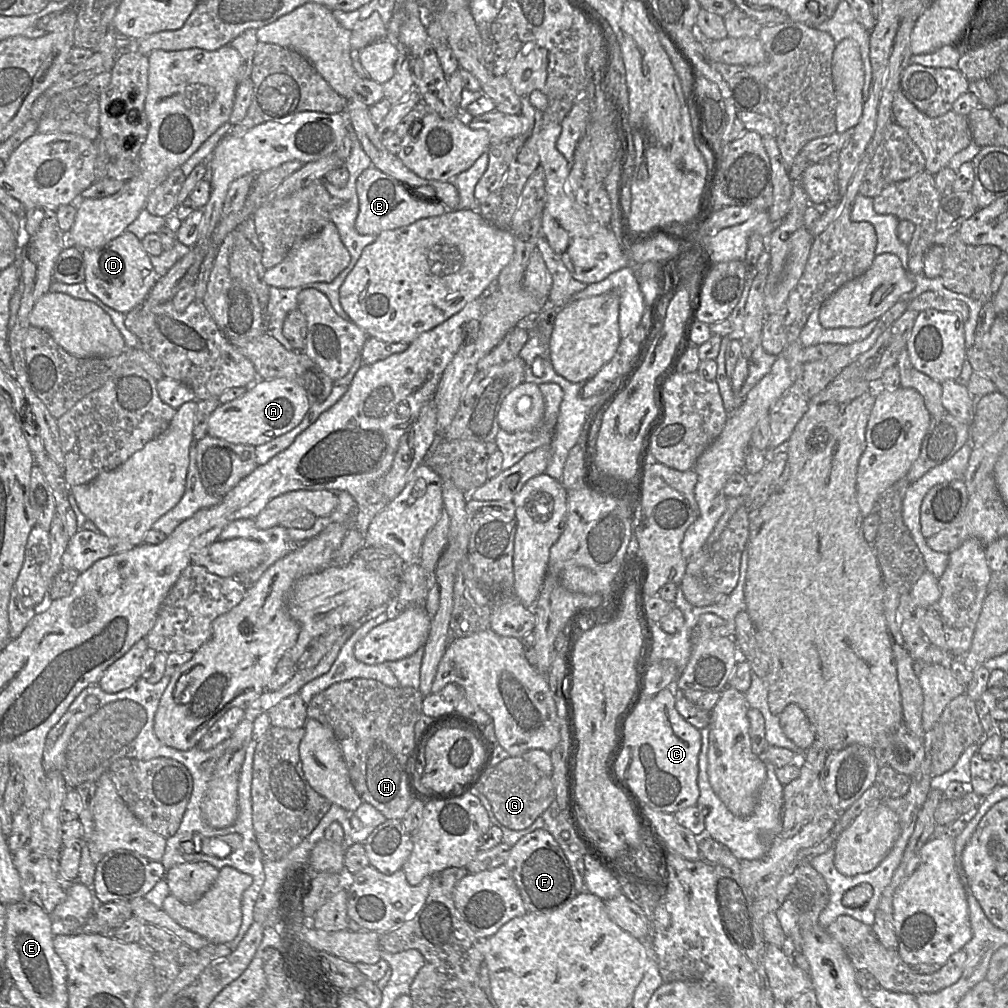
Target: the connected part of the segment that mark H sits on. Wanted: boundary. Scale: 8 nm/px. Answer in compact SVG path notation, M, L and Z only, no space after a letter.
M354 678L335 683L318 693L306 708L307 719L315 719L333 730L357 794L386 819L401 820L412 802L409 766L417 747L414 727L422 713L423 699L421 692L415 688L392 688L374 679Z

